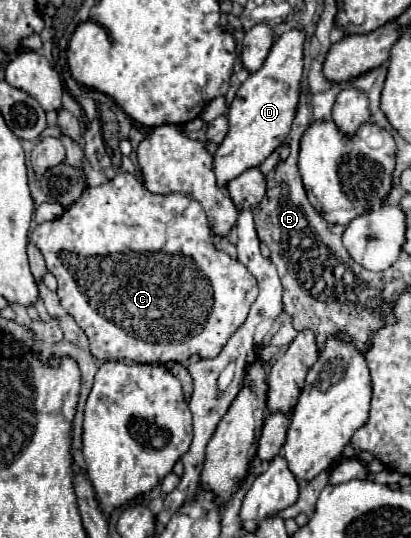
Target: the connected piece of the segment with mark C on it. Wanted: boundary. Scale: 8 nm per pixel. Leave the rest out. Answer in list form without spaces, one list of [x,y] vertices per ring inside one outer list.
[[[116,174],[112,180],[98,188],[86,188],[84,194],[74,202],[70,208],[64,210],[64,214],[56,220],[38,224],[32,234],[30,242],[36,244],[46,260],[48,272],[52,272],[58,280],[58,296],[62,308],[76,320],[76,324],[86,332],[90,340],[90,352],[98,360],[132,360],[132,362],[162,362],[162,364],[174,364],[174,362],[188,362],[190,356],[200,356],[200,358],[216,358],[222,350],[222,346],[230,340],[230,334],[242,326],[246,320],[246,314],[250,312],[250,306],[254,304],[258,296],[258,284],[256,278],[238,262],[236,258],[228,256],[226,252],[218,250],[212,242],[212,230],[206,218],[206,212],[202,210],[200,202],[194,202],[194,198],[170,192],[170,194],[154,194],[144,188],[144,184],[134,176],[134,174]]]

